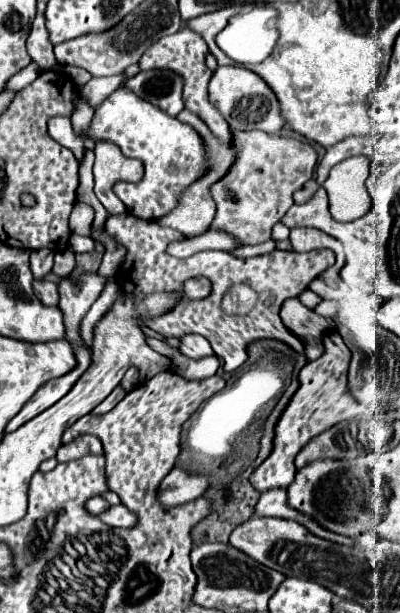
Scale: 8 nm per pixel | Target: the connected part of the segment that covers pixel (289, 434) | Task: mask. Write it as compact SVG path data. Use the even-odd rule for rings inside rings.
M332 332L327 335L325 353L317 361L309 361L301 373L301 387L293 395L289 407L283 411L277 427L275 427L275 447L273 453L263 461L251 475L251 483L257 491L269 491L273 487L289 487L295 479L295 455L309 443L311 437L327 431L329 427L349 421L357 415L357 403L347 389L347 369L351 361L351 351L343 343L341 335Z

